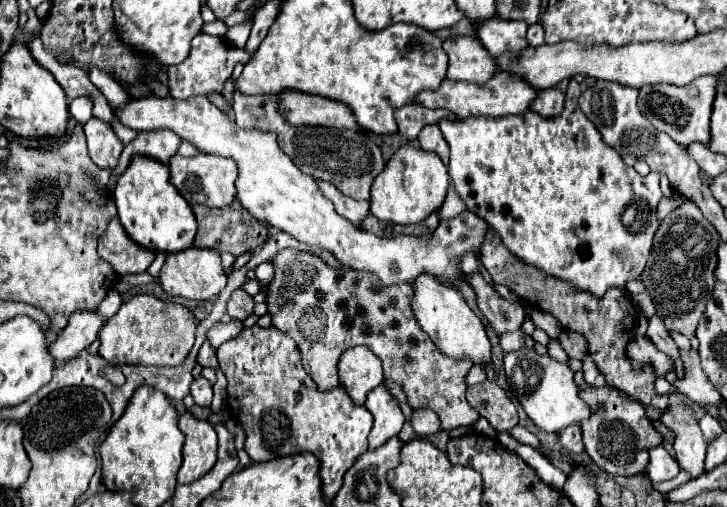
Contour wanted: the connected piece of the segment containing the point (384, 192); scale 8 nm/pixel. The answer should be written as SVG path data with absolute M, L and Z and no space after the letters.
M403 146L393 158L387 162L385 170L375 178L371 188L371 214L379 220L387 220L393 224L417 224L423 222L431 212L435 212L449 188L449 172L447 166L439 160L439 156L425 152L421 148Z

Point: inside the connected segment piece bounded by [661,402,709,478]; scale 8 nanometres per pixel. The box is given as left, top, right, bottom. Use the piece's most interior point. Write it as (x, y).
(680, 418)

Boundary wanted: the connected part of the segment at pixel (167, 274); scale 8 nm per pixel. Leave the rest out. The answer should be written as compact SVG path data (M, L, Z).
M187 248L181 252L167 254L167 260L159 272L159 284L163 292L167 292L169 296L179 296L187 300L209 300L211 296L217 296L221 288L227 284L227 274L221 266L219 252Z

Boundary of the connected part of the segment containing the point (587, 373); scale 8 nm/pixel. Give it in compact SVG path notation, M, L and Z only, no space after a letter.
M586 356L583 360L584 380L594 386L605 386L607 384L603 375L597 370L596 365L590 356Z

